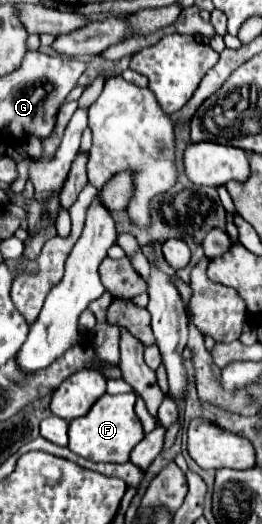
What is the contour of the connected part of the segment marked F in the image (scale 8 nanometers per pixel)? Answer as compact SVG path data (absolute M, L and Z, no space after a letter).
M134 393L104 395L100 397L84 417L78 417L68 427L68 449L94 463L126 463L134 445L140 443L142 425L134 415Z

